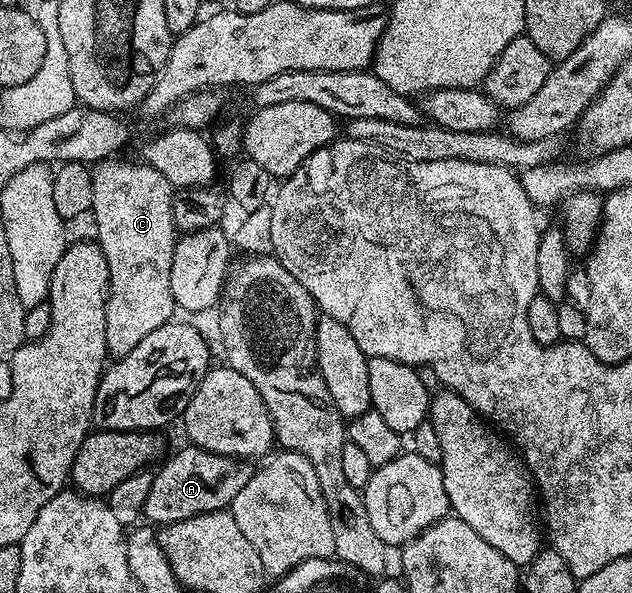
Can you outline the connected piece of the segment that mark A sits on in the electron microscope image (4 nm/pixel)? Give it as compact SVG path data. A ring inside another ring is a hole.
M185 445L182 451L167 459L156 468L158 471L152 472L151 490L147 493L144 518L153 525L168 525L187 521L187 517L195 517L199 513L226 510L235 501L235 493L247 485L254 472L248 462L192 445Z

